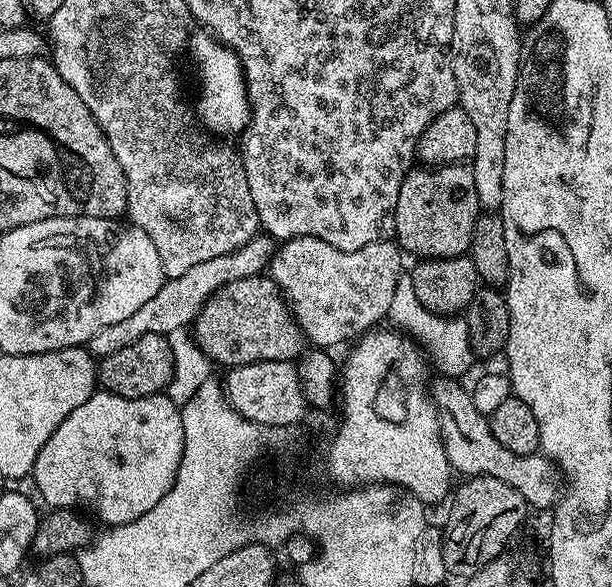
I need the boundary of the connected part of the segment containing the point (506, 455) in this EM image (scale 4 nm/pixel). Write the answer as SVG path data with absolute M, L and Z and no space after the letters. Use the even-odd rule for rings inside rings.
M440 377L440 382L430 387L431 400L435 403L439 431L443 437L445 456L452 471L462 476L493 476L493 480L502 480L509 488L517 488L525 496L532 511L547 510L554 507L561 493L561 475L542 452L518 454L509 452L493 436L488 415L477 412L473 405L470 389L449 377Z

